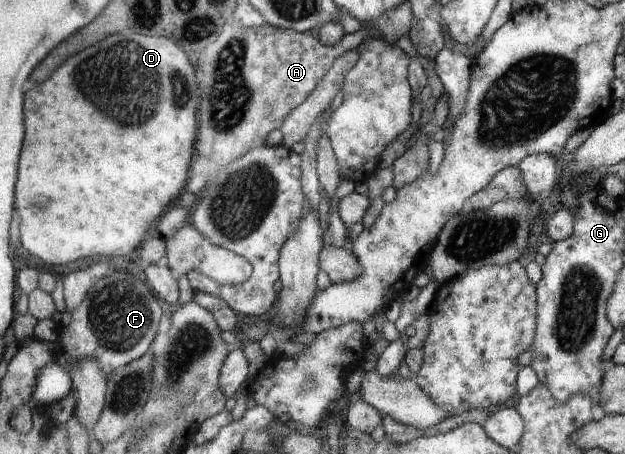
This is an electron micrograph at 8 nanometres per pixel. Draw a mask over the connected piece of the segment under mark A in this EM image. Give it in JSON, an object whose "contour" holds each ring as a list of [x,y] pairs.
{"contour":[[[270,25],[256,29],[226,27],[222,37],[202,51],[196,71],[196,77],[200,77],[200,137],[196,137],[198,153],[220,165],[230,165],[244,153],[267,145],[268,133],[281,129],[292,111],[315,91],[336,59],[356,49],[369,36],[369,30],[362,27],[352,34],[342,35],[335,45],[326,47],[316,34],[300,33],[293,29],[276,29]]]}

